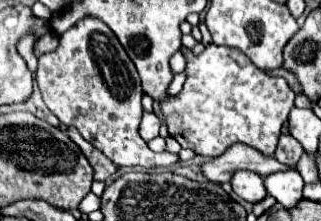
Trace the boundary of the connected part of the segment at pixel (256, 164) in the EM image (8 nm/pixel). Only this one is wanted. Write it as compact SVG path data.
M245 143L231 145L221 157L215 157L209 163L203 165L205 177L215 181L215 183L231 181L233 173L241 171L241 169L247 169L247 171L253 171L253 173L257 173L261 177L267 177L271 173L287 171L291 167L279 163L275 157L267 157L267 155L259 153L257 149L253 149L253 147L245 145Z

